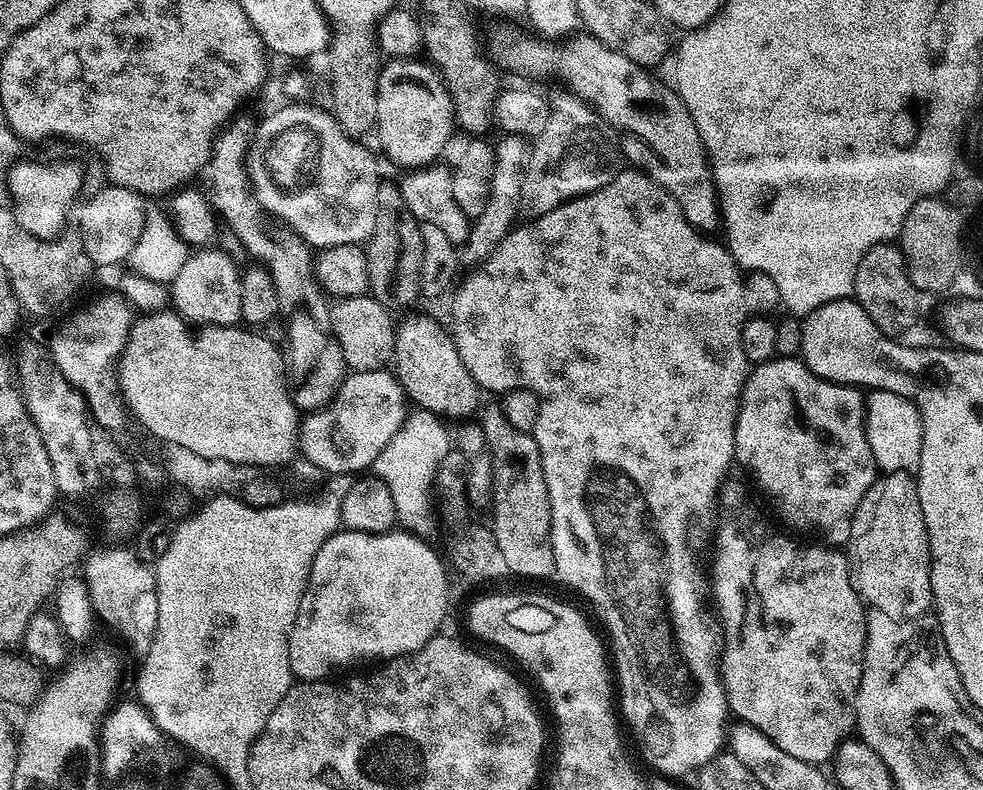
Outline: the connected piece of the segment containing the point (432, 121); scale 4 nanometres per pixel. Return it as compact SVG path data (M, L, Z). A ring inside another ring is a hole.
M416 58L389 59L381 67L378 78L374 136L380 139L379 151L384 151L403 170L435 165L454 139L452 128L456 124L456 111L452 108L452 96L437 69L418 61Z

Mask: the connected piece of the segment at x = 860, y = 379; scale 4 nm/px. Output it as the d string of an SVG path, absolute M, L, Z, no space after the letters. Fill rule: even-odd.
M849 298L826 302L803 317L799 355L818 378L835 384L859 386L864 390L881 388L892 392L892 370L900 368L940 368L940 380L960 380L960 350L948 346L948 354L942 354L942 346L911 348L900 343L904 342L882 335L878 326L870 322L870 314L862 310L855 298ZM955 352L956 372L948 372L948 356Z

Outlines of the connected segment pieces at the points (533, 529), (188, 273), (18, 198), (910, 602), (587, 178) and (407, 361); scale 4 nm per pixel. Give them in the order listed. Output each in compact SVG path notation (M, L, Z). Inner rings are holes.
M485 403L478 412L478 423L486 434L486 446L492 459L492 499L490 509L496 515L490 527L498 542L504 567L516 576L540 580L556 571L552 549L550 498L542 470L542 454L535 435L517 430L506 419L499 403Z
M200 248L188 256L170 284L170 298L175 311L191 323L233 327L241 321L241 269L226 253L210 249Z
M23 164L13 165L8 176L8 191L12 198L16 221L28 233L44 239L53 239L63 231L66 210L75 198L82 180L70 164Z
M913 473L877 475L852 516L846 555L854 590L869 609L907 622L920 619L933 607L932 555Z
M563 95L551 97L548 121L532 144L530 170L526 170L526 182L522 182L520 206L532 218L562 206L567 200L605 188L622 170L617 133L583 100Z
M408 316L396 324L395 364L394 375L416 408L425 408L441 418L468 418L481 407L481 388L470 378L470 370L466 370L449 329L434 317Z

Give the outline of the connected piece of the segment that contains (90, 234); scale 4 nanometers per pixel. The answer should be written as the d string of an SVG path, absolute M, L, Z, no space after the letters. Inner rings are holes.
M104 186L104 189L85 206L84 213L80 216L78 235L93 265L120 263L123 265L129 259L144 230L146 219L144 204L145 197L139 196L137 192Z

